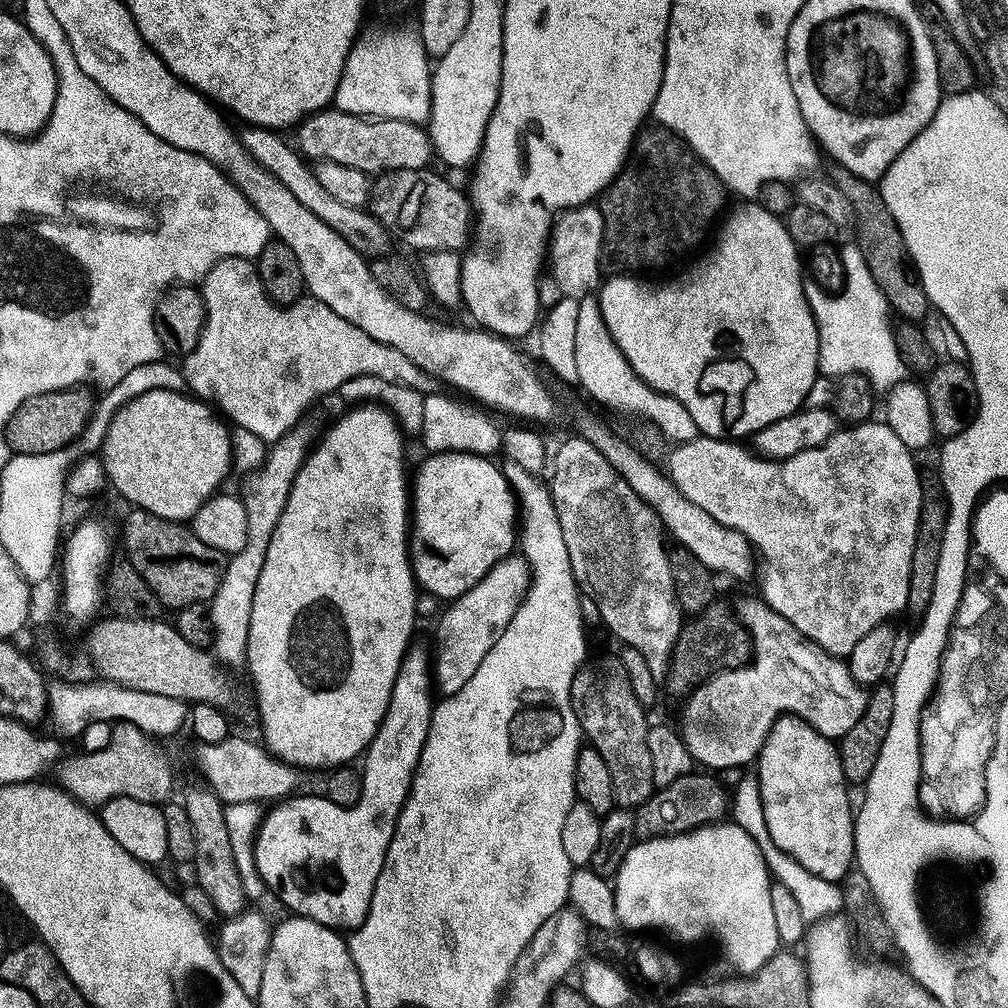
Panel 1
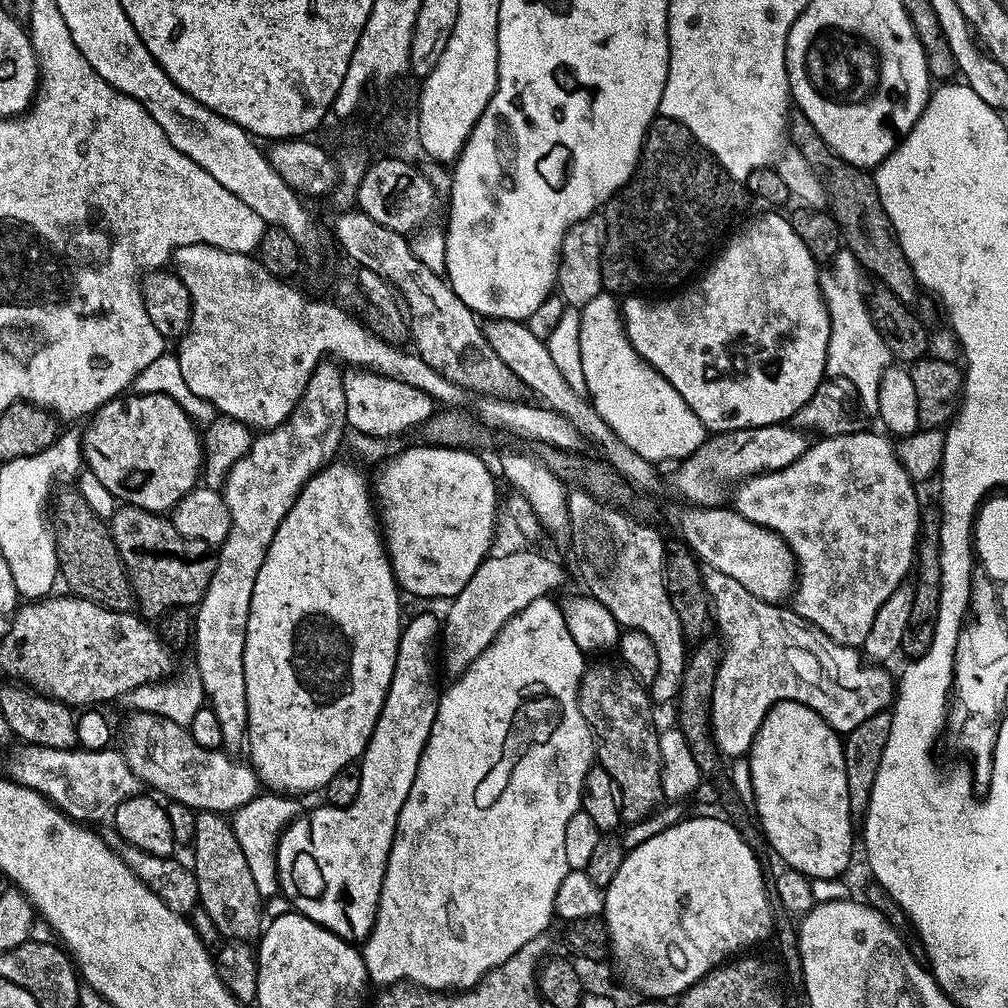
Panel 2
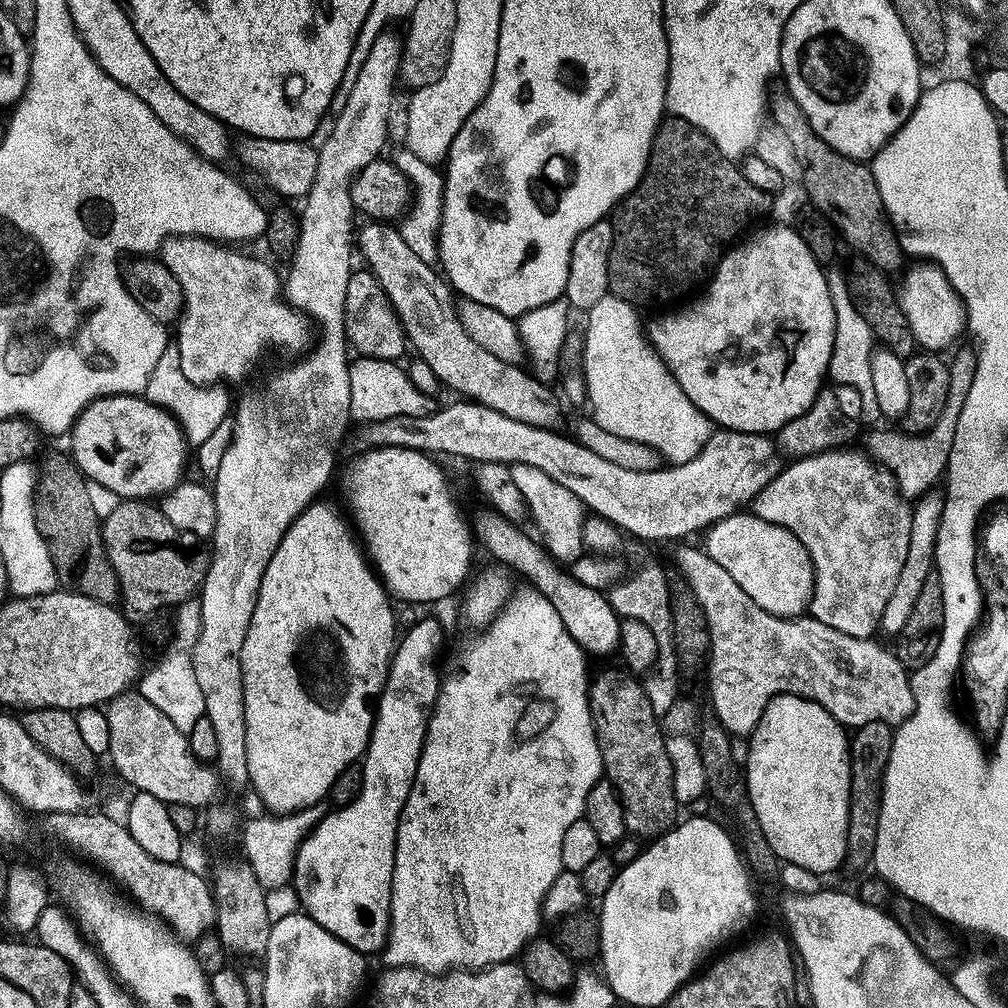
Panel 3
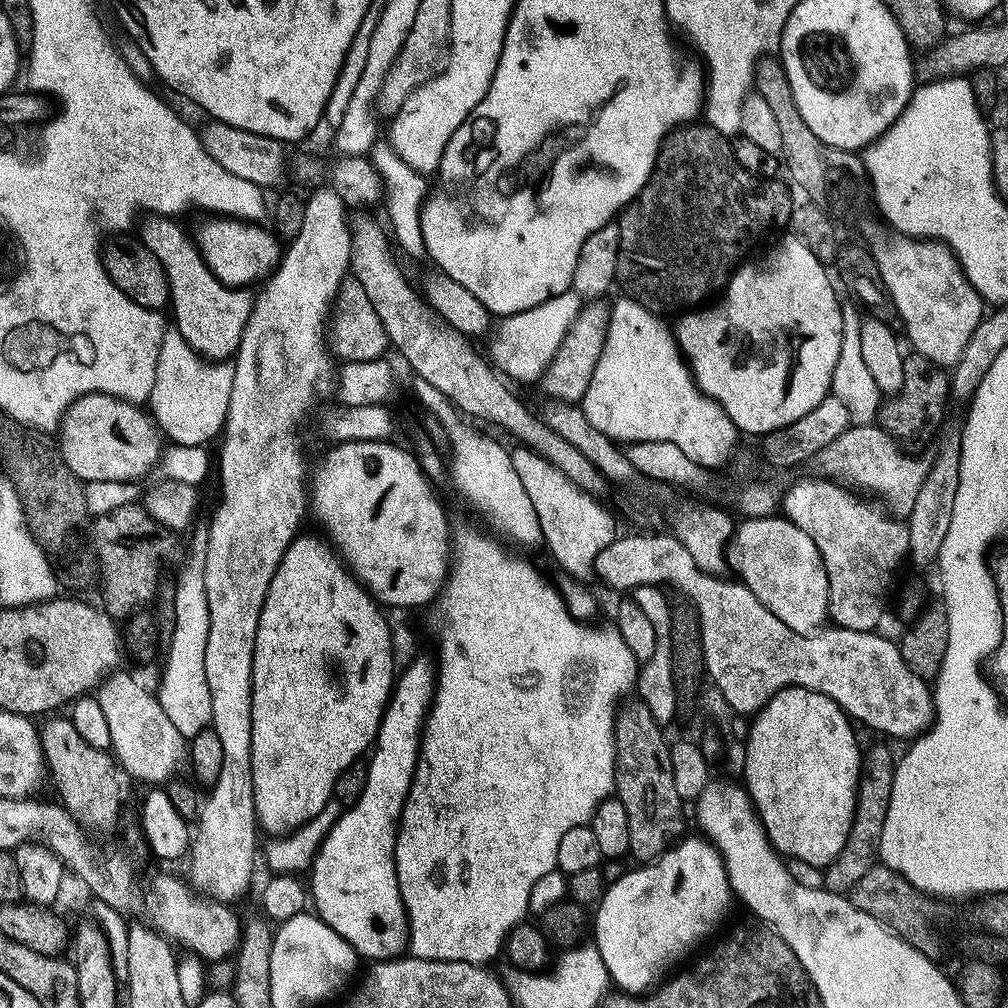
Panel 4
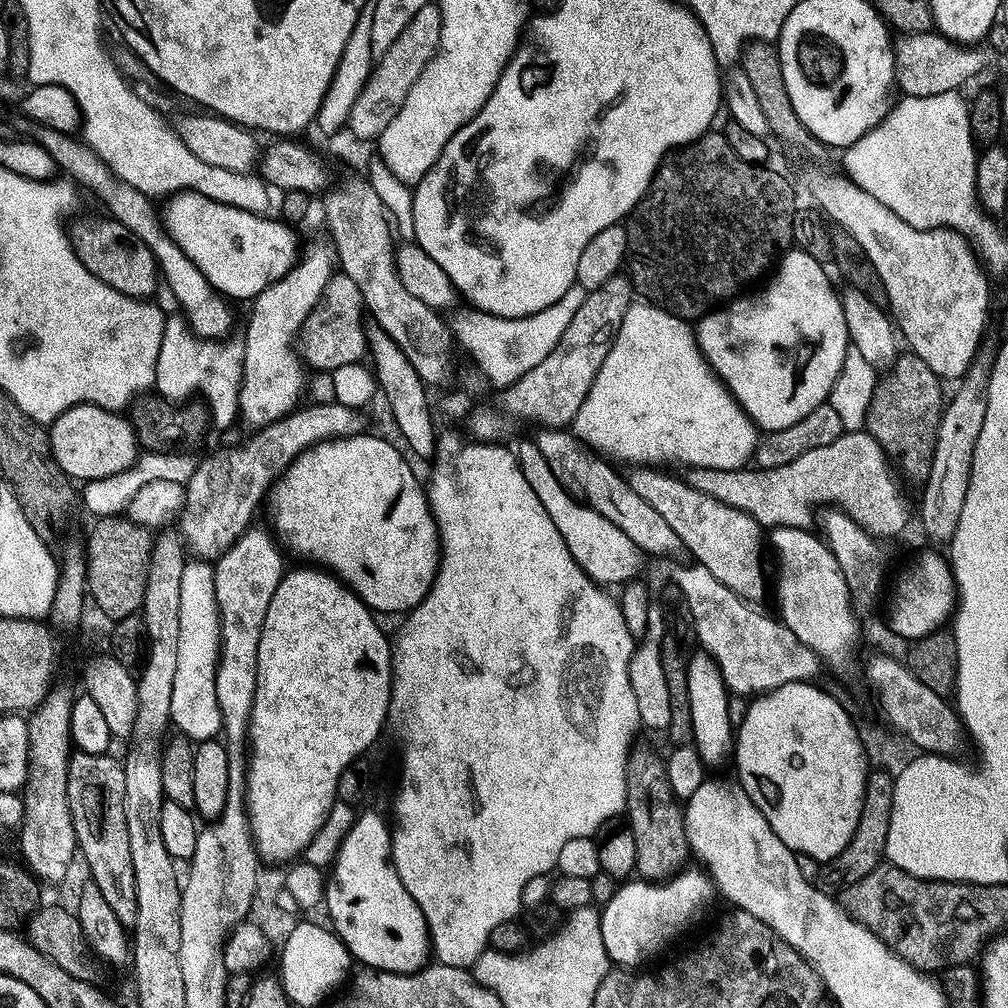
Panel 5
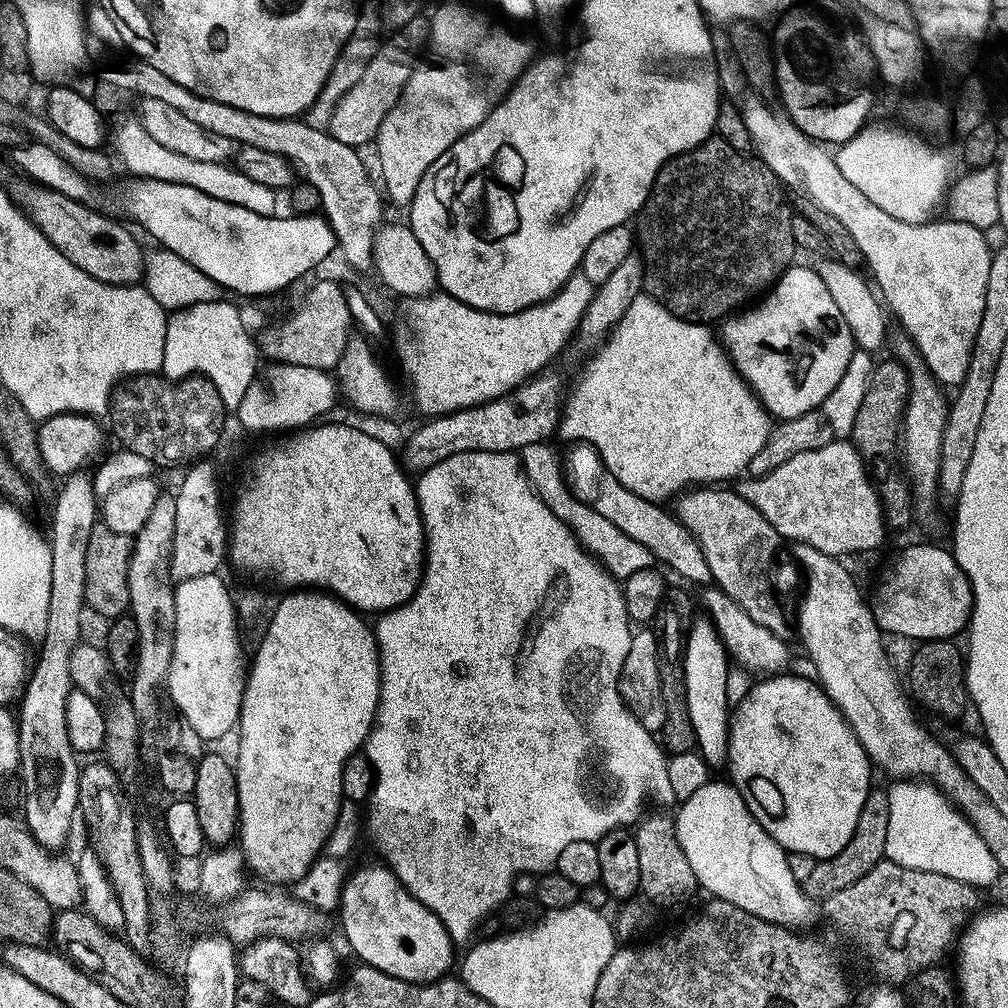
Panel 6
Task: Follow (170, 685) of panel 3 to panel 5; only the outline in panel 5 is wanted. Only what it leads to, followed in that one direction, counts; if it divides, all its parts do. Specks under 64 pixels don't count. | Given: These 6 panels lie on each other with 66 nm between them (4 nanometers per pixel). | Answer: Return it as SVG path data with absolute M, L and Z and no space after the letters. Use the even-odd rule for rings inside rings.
M199 558L189 559L182 570L182 612L178 614L178 670L174 670L174 690L170 698L170 710L171 723L180 731L177 733L183 734L192 742L210 740L219 737L222 732L220 713L216 710L216 662L220 650L220 612L216 609L214 594L215 573L216 569L209 561Z

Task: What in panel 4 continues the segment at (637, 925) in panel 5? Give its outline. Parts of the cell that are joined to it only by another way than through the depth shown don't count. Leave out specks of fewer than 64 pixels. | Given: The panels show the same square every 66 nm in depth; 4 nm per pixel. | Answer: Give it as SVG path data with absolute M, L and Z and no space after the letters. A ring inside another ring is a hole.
M691 834L685 835L683 839L673 843L668 851L656 857L655 860L639 865L636 867L638 868L636 870L632 868L626 871L616 883L607 885L602 900L595 907L592 920L592 935L594 934L592 942L596 945L596 948L599 950L602 957L602 962L606 965L611 983L619 991L627 992L629 995L643 995L654 988L665 977L665 974L671 973L673 969L677 967L675 964L678 963L679 960L703 938L703 936L710 935L711 932L719 926L720 919L728 912L728 903L733 903L734 893L732 887L728 884L728 872L724 869L724 859L721 858L719 850L712 845L711 840L700 834L695 835L696 836L691 836Z

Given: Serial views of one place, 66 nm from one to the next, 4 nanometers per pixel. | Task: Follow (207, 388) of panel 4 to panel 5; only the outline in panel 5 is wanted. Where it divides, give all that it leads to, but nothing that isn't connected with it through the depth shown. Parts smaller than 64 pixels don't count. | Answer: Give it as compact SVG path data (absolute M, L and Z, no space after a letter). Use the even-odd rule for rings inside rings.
M172 314L164 321L162 346L158 354L155 391L169 402L188 402L195 392L201 392L203 403L210 413L213 425L228 428L238 420L240 383L244 369L243 339L227 342L202 340L188 326L183 315Z

